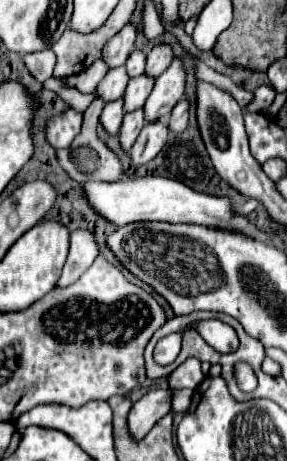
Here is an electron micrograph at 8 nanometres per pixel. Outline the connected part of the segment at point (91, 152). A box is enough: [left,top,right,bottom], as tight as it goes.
[57,97,125,183]

